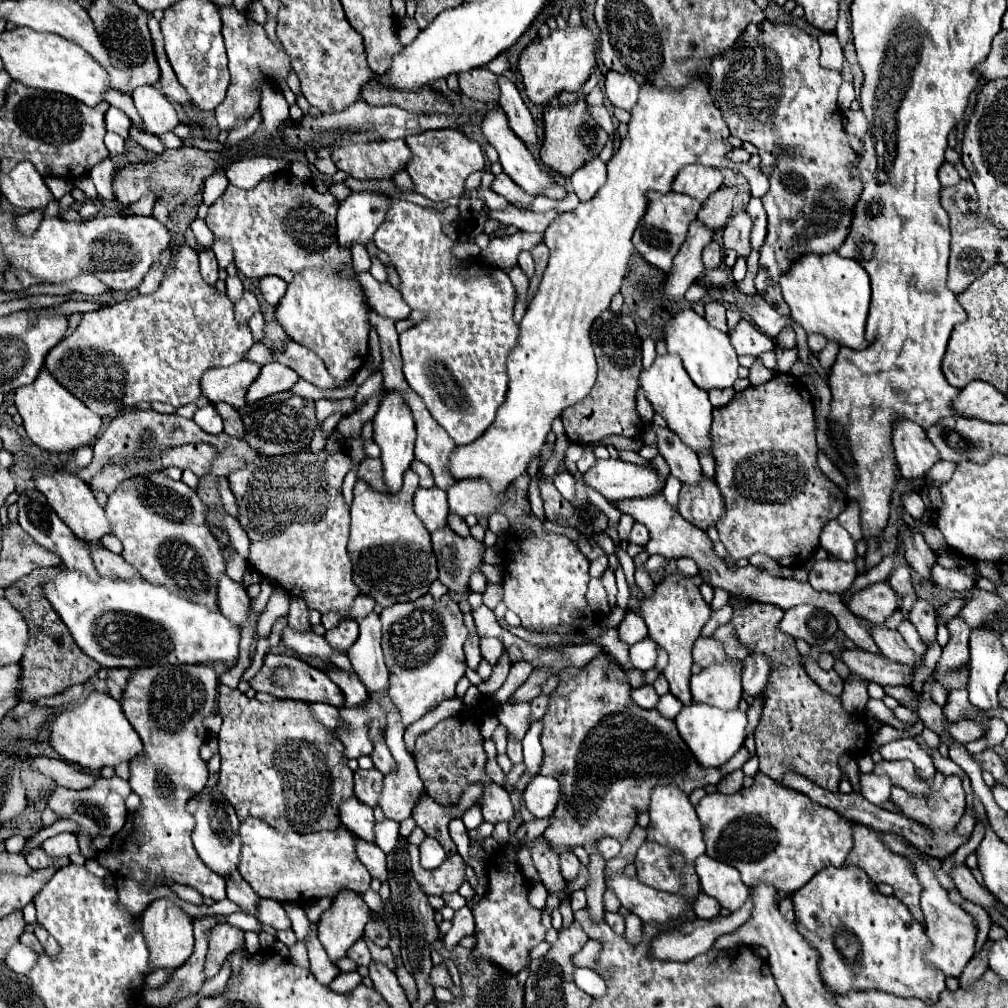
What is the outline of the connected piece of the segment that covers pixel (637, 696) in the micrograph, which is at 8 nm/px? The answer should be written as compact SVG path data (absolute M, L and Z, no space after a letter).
M640 686L630 692L630 698L640 706L640 708L654 708L658 702L658 694L654 692L652 686Z

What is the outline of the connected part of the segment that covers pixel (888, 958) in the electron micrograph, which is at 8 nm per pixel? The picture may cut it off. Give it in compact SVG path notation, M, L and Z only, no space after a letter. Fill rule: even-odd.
M828 866L828 868L820 870L808 884L804 884L798 892L792 894L792 900L794 900L794 908L796 908L798 932L802 932L802 936L820 952L822 978L832 992L838 992L838 996L842 996L842 992L858 992L858 990L874 988L874 990L890 992L890 994L902 996L902 998L920 998L926 1004L938 1002L940 992L946 988L946 984L944 984L946 976L942 972L938 972L938 968L930 968L930 964L926 964L926 960L924 960L926 944L930 944L928 936L924 934L924 928L920 926L920 922L914 920L914 916L902 902L898 902L894 896L880 894L874 888L874 884L870 882L870 878L866 876L866 872L862 872L858 866L842 866L842 868ZM844 932L854 934L860 944L860 950L858 950L856 958L852 958L852 960L842 956L842 952L836 944L838 934L844 934ZM864 970L868 970L866 980L862 980Z

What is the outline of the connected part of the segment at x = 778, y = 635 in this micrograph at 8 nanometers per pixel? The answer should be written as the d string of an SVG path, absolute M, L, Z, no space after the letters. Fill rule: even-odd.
M732 596L730 606L734 608L730 624L734 626L738 640L752 654L764 654L772 664L768 682L762 690L762 718L754 732L760 772L768 774L774 782L782 782L786 772L794 772L830 792L838 792L838 782L844 776L838 758L842 754L860 752L868 746L870 732L864 718L848 714L838 696L826 694L814 680L810 680L800 662L794 638L778 630L778 622L784 616L782 608L774 604L746 602L740 596Z

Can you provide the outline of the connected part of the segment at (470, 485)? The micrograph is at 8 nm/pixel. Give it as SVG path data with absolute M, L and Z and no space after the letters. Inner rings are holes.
M458 480L448 490L448 504L450 510L460 516L486 516L492 514L506 500L506 494L508 488L506 492L502 492L502 496L494 496L486 480Z

